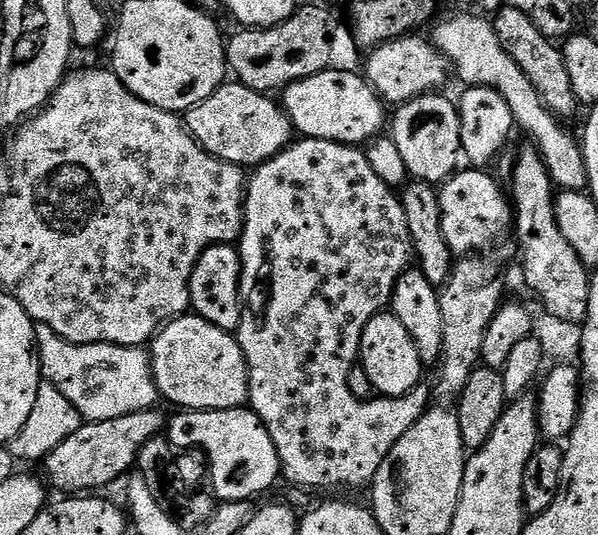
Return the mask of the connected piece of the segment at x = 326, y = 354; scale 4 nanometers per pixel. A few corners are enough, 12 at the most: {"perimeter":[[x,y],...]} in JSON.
{"perimeter":[[359,147],[251,169],[248,404],[296,488],[371,485],[430,407],[348,385],[414,260]]}

